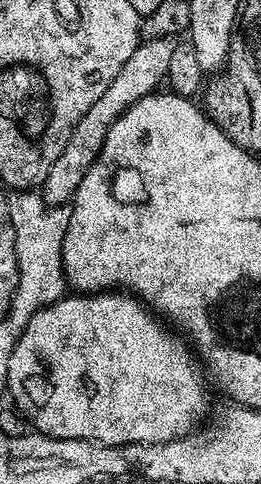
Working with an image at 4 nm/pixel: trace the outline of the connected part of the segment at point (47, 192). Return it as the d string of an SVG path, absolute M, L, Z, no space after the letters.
M165 36L151 40L143 39L138 48L132 50L128 62L124 62L124 66L120 66L120 74L116 74L116 78L112 78L108 90L104 90L104 94L100 94L95 105L88 110L88 114L84 114L84 118L80 118L80 122L76 122L76 126L68 138L68 146L64 146L60 158L56 158L56 162L52 164L52 170L48 170L48 178L40 185L41 194L47 204L66 206L73 201L80 182L84 182L84 174L88 174L88 170L92 170L92 162L96 162L96 158L104 146L104 138L108 138L108 132L112 130L112 126L120 118L120 114L124 114L132 105L140 102L140 98L149 96L151 92L159 91L163 87L174 46L175 41L171 37Z

